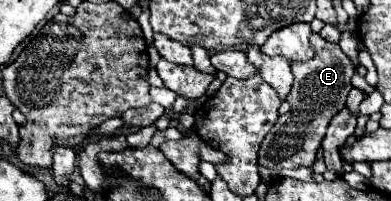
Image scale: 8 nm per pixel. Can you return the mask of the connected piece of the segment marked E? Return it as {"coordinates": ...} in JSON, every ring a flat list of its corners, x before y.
{"coordinates":[[319,33,311,35,311,45,317,49,317,57,307,63,293,65,293,89,287,97,291,111,279,119,273,131,263,139,259,149,259,165,269,169,299,169,299,167,313,167,325,131,333,115,345,109,347,93,351,91,351,77,353,65,349,57,341,51,339,45,327,43,319,37]]}

